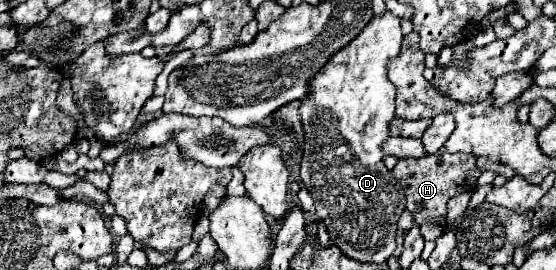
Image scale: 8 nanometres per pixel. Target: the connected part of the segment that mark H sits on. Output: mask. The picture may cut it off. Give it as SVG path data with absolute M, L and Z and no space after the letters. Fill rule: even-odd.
M440 148L436 154L412 160L402 158L394 166L394 176L400 182L406 194L406 210L414 214L416 224L420 226L420 234L425 241L435 241L440 234L446 232L446 202L460 194L460 190L474 190L480 170L476 168L476 158L470 154L448 154Z

